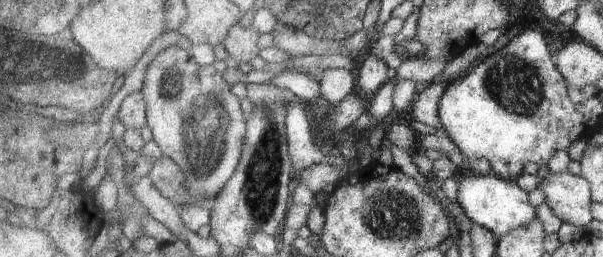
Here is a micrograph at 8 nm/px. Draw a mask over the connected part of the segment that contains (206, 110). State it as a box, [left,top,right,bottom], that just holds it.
[143,44,247,204]

